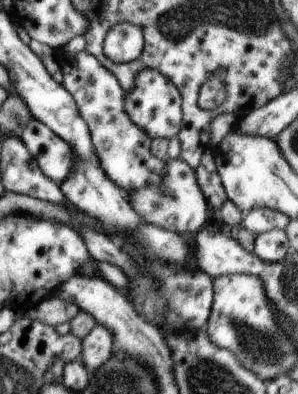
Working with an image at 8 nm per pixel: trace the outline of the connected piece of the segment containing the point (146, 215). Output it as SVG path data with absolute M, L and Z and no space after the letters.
M169 158L165 162L167 162L167 174L163 178L161 190L151 188L151 186L137 190L133 194L133 198L129 200L129 204L143 220L147 220L153 226L161 226L161 228L167 228L167 230L173 230L179 234L185 234L185 232L191 234L191 232L199 230L211 216L207 210L207 206L209 206L207 198L203 196L199 184L197 184L195 170L187 162L169 160Z

